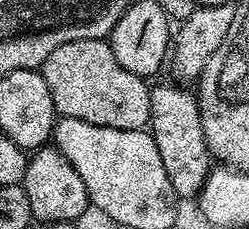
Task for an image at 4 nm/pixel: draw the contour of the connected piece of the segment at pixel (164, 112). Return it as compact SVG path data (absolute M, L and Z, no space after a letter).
M165 83L162 87L154 86L150 90L151 134L159 149L159 157L163 157L163 169L167 169L178 200L193 201L200 196L207 181L211 170L211 156L207 141L203 137L201 106L197 103L197 96L190 88L189 91L185 88L188 86L177 86L181 87L172 87Z

